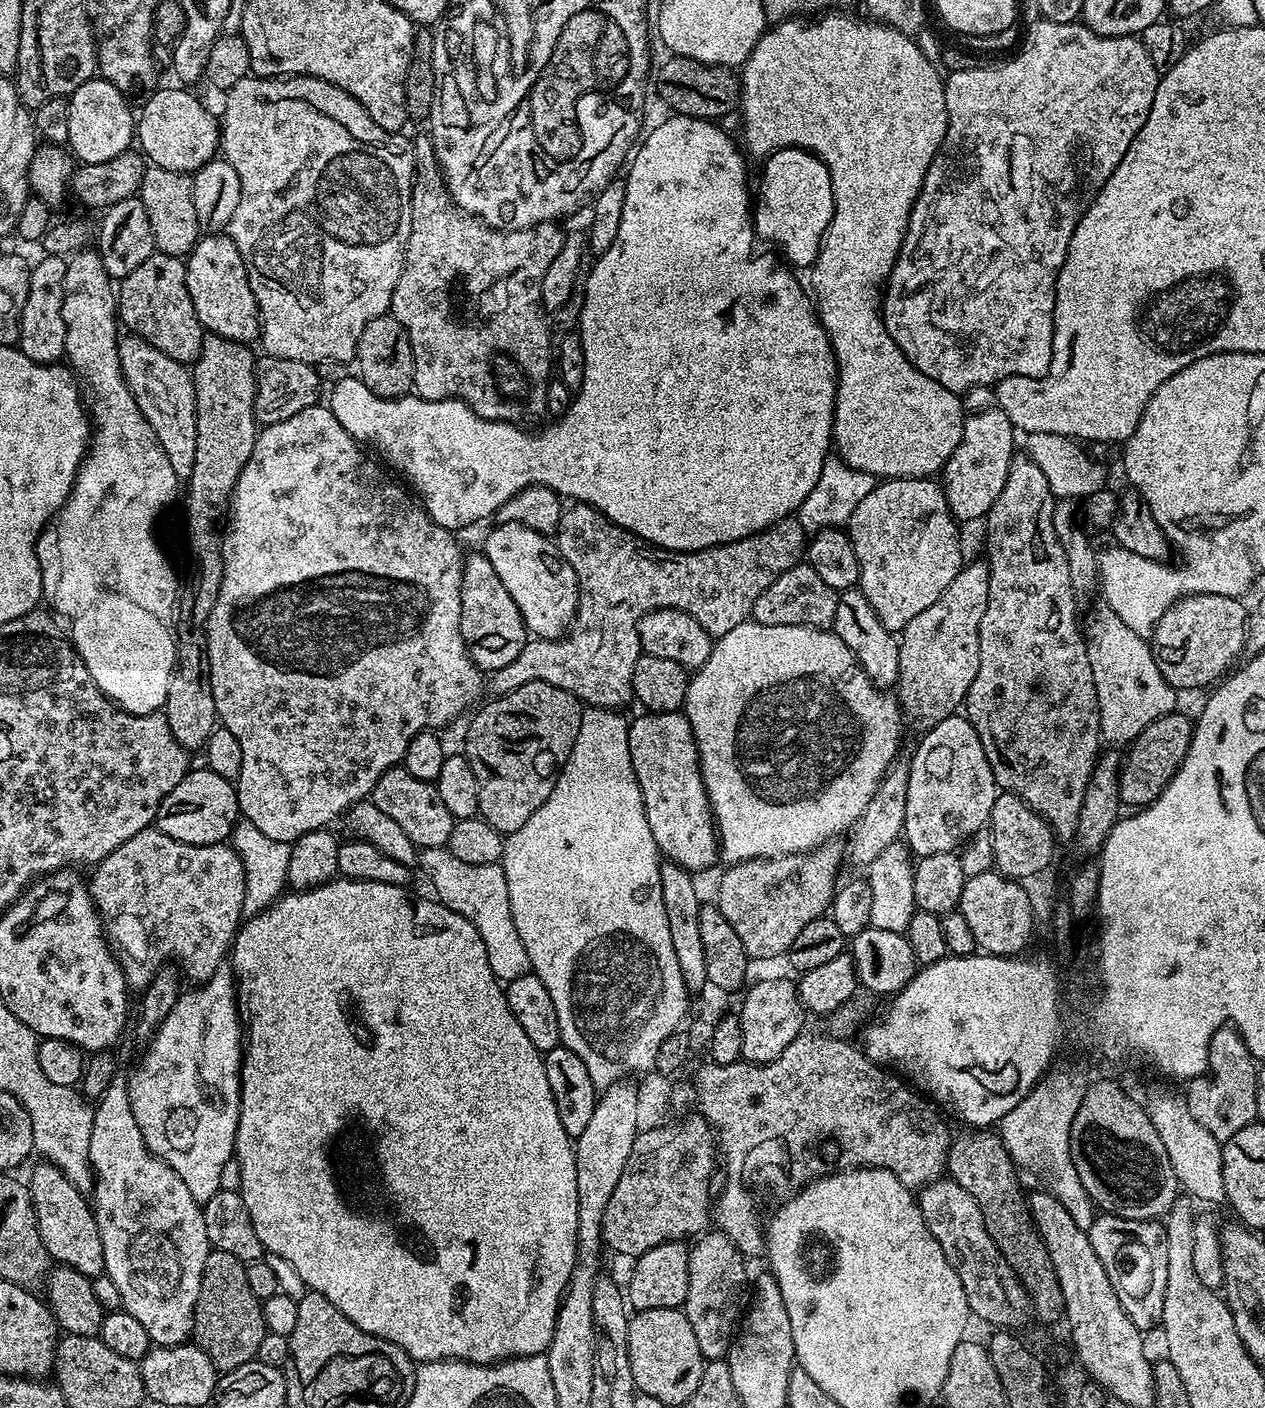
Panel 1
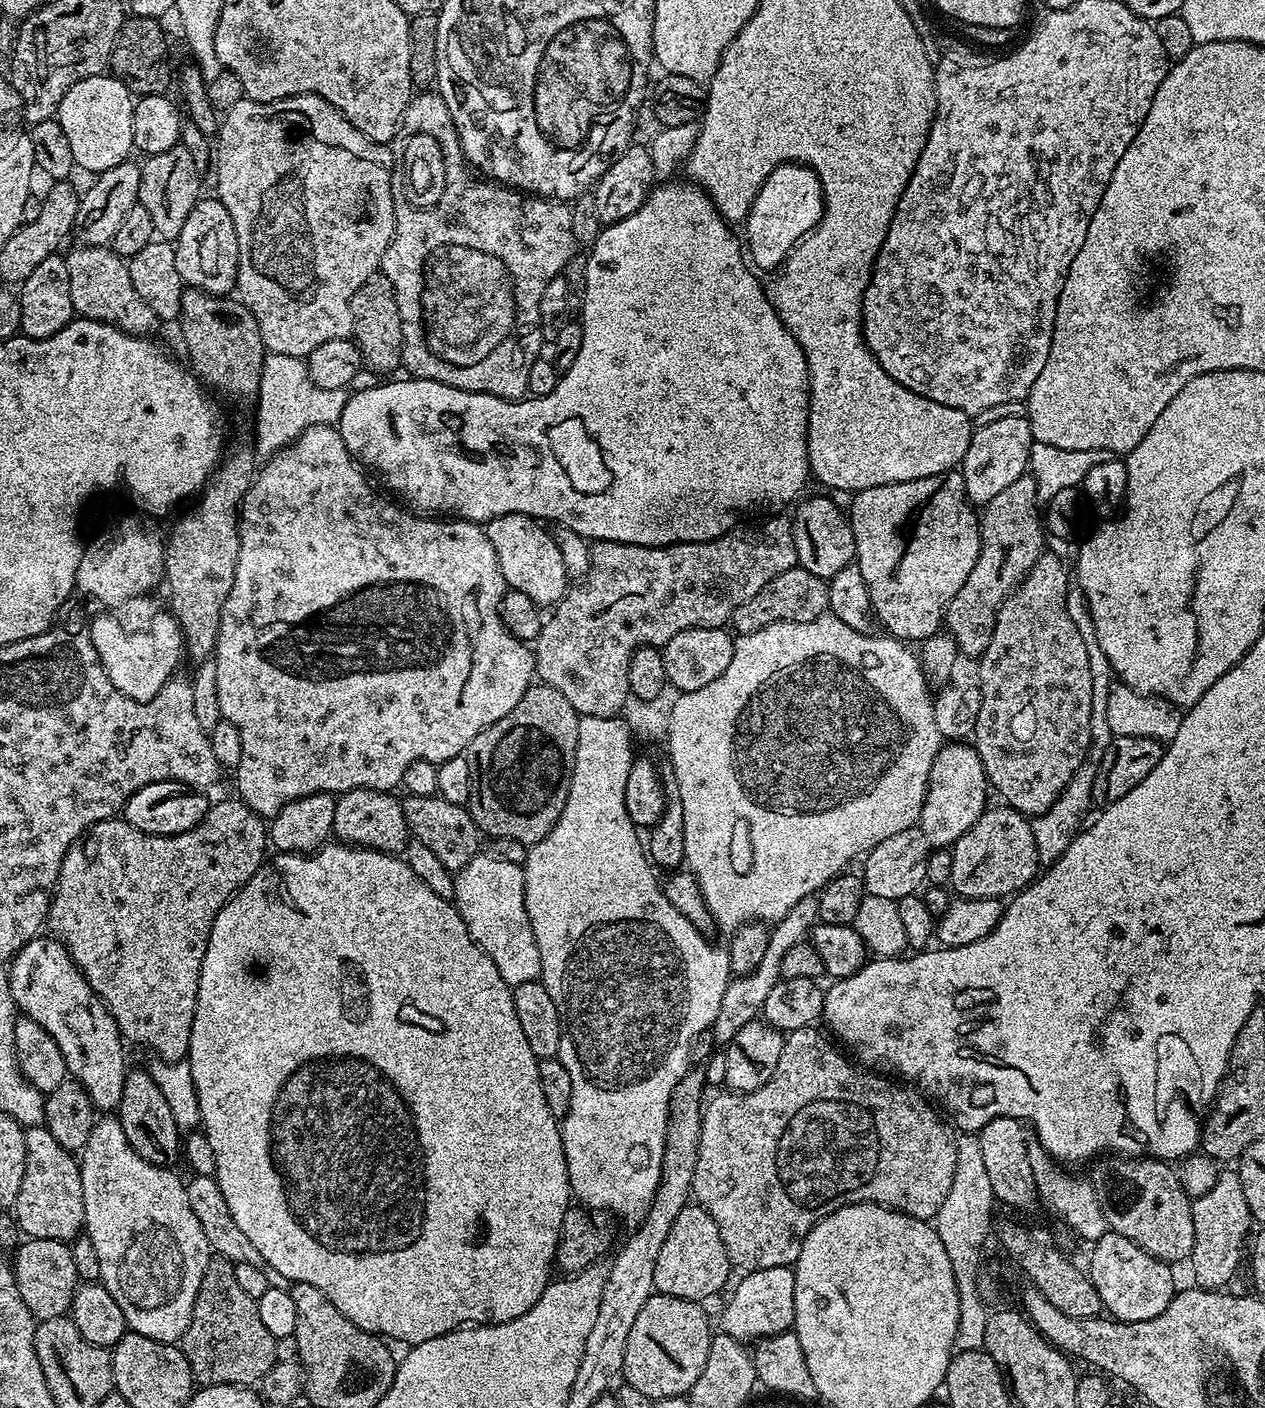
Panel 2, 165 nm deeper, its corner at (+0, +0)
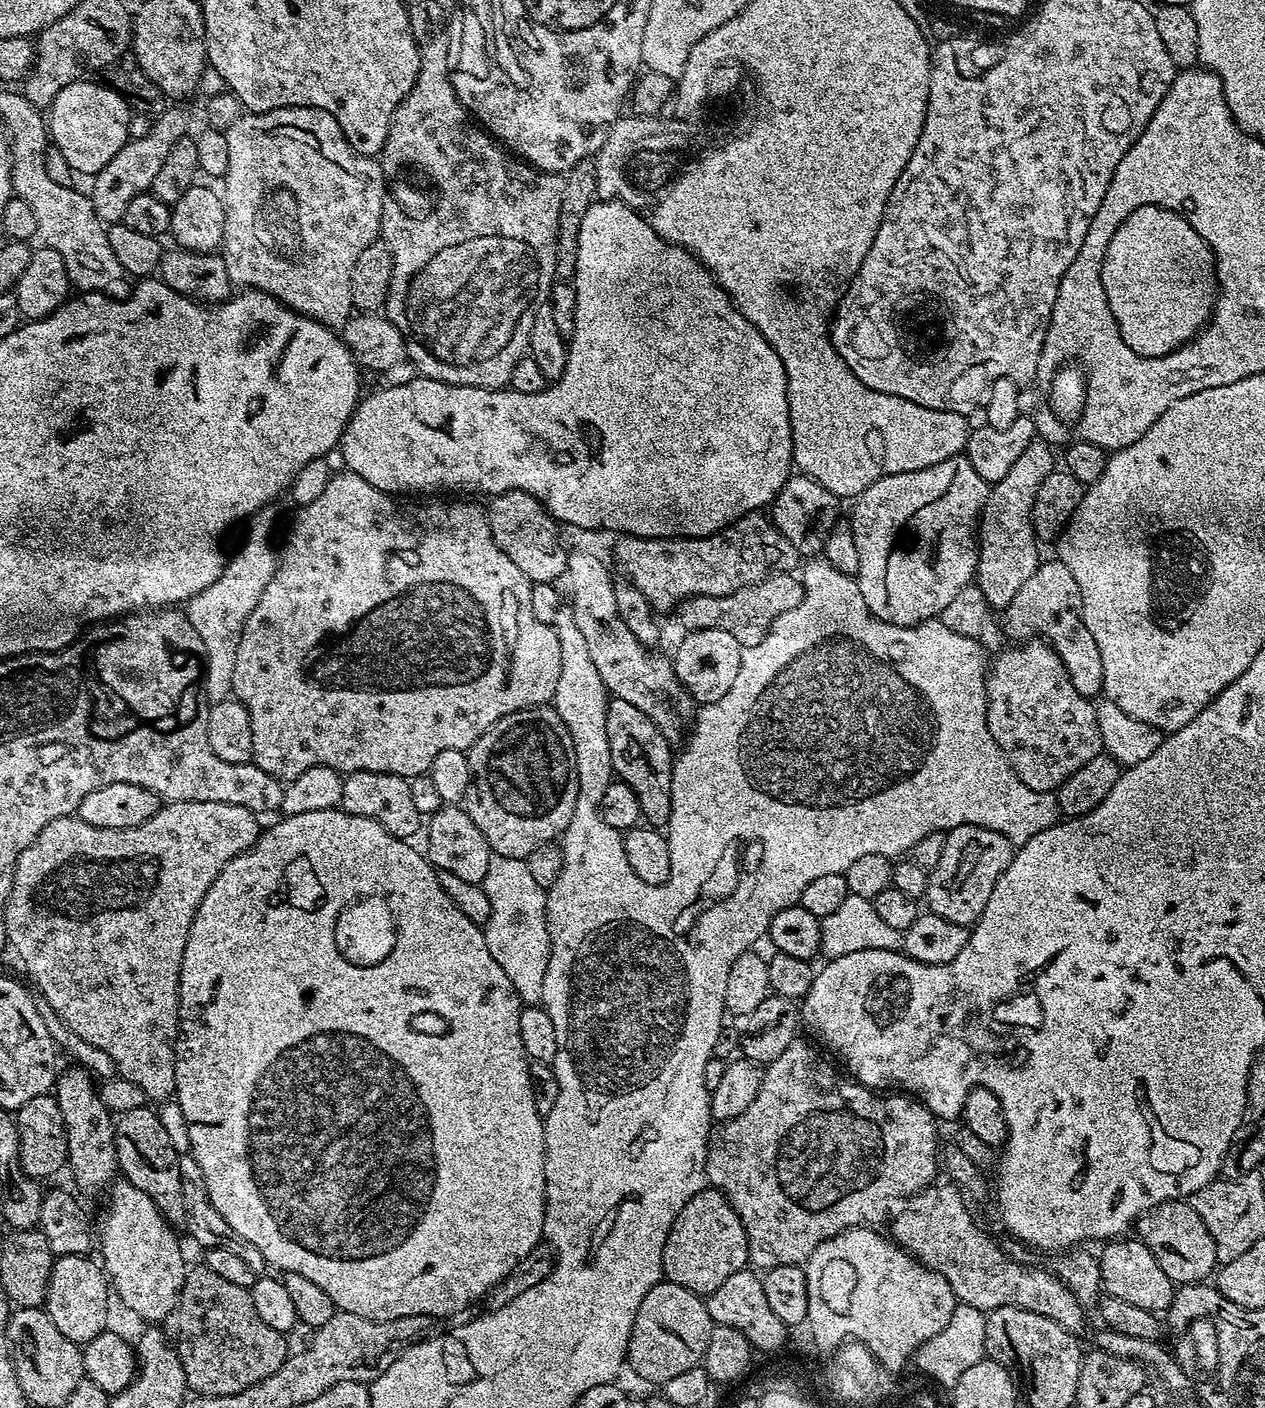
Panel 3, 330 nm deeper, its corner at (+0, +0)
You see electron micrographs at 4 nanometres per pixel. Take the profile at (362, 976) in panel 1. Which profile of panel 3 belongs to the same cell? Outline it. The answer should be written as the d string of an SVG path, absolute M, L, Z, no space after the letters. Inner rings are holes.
M338 807L338 808L331 808L331 809L330 809L330 810L310 810L310 814L294 814L294 815L293 815L293 816L284 816L284 817L283 817L283 818L280 818L280 821L278 821L278 822L277 822L277 824L276 824L276 825L274 825L274 826L273 826L273 828L268 828L268 827L265 827L265 828L264 828L264 829L263 829L263 831L261 831L261 833L260 833L260 837L259 837L259 838L257 838L257 839L256 839L256 841L255 841L255 842L254 842L254 846L250 846L250 847L249 847L249 848L247 848L247 849L246 849L246 851L244 851L244 852L243 852L243 853L242 853L242 854L238 854L238 858L234 858L234 859L233 859L233 860L231 860L231 861L230 861L230 862L226 862L226 866L225 866L225 867L224 867L224 869L223 869L223 870L222 870L222 874L218 874L218 878L214 878L214 882L213 882L213 883L212 883L212 885L211 885L211 886L210 886L210 890L206 890L206 898L202 898L202 906L198 906L198 910L197 910L197 911L196 911L196 917L195 917L195 918L194 918L194 922L193 922L193 923L192 923L192 925L191 925L191 926L190 926L190 934L189 934L189 935L188 935L188 941L187 941L187 942L186 942L186 950L185 950L185 951L184 951L184 953L183 953L183 954L182 954L182 966L181 966L181 967L180 967L180 1031L179 1031L179 1033L178 1033L178 1035L177 1035L177 1038L176 1038L176 1094L175 1094L175 1097L174 1097L174 1100L175 1100L175 1101L176 1101L176 1102L177 1102L177 1103L179 1103L179 1104L180 1104L180 1106L181 1106L181 1108L182 1108L182 1112L183 1112L183 1114L185 1114L185 1118L186 1118L186 1125L188 1125L188 1127L189 1127L189 1146L190 1146L190 1148L191 1148L191 1151L190 1151L190 1155L191 1155L191 1156L193 1156L193 1157L194 1157L194 1158L195 1158L195 1160L196 1160L196 1161L197 1161L197 1162L198 1162L198 1166L199 1166L199 1167L200 1167L200 1169L201 1169L201 1170L202 1170L202 1178L206 1178L206 1194L210 1194L210 1202L214 1202L214 1210L218 1210L218 1214L222 1214L222 1218L226 1218L226 1222L230 1222L230 1227L231 1227L231 1228L233 1228L233 1229L234 1229L234 1230L238 1230L238 1234L242 1234L242 1238L246 1238L246 1242L250 1242L250 1243L251 1243L251 1244L253 1244L253 1245L254 1245L254 1246L258 1246L258 1251L260 1251L260 1253L262 1253L262 1258L263 1258L263 1259L264 1259L264 1262L265 1262L265 1265L268 1265L268 1266L271 1266L271 1267L272 1267L272 1264L273 1264L273 1266L274 1266L274 1267L276 1267L276 1268L280 1268L280 1269L279 1269L279 1271L280 1271L280 1272L281 1272L281 1273L285 1273L285 1272L293 1272L293 1273L294 1273L294 1274L302 1274L302 1278L310 1278L310 1282L314 1282L314 1286L318 1286L318 1287L319 1287L319 1288L321 1288L321 1289L322 1289L322 1290L326 1290L326 1294L327 1294L327 1295L328 1295L328 1296L329 1296L329 1298L330 1298L330 1299L332 1299L332 1302L333 1302L333 1305L335 1305L335 1307L336 1307L336 1308L337 1308L337 1309L339 1309L339 1311L341 1311L341 1312L349 1312L349 1313L350 1313L350 1314L358 1314L358 1315L359 1315L359 1316L361 1316L361 1317L362 1317L362 1318L370 1318L370 1319L371 1319L371 1320L393 1320L393 1319L394 1319L394 1318L406 1318L406 1317L407 1317L407 1316L409 1316L409 1315L410 1315L410 1314L426 1314L426 1315L427 1315L427 1316L434 1316L434 1317L437 1317L437 1318L443 1318L443 1316L452 1316L452 1315L454 1315L454 1314L455 1314L455 1312L460 1312L460 1311L462 1311L462 1310L463 1310L463 1308L468 1308L468 1307L470 1307L470 1306L471 1306L471 1304L472 1304L472 1303L474 1303L474 1302L475 1302L475 1300L480 1300L480 1301L483 1301L483 1300L484 1300L484 1299L485 1299L485 1297L487 1297L487 1295L488 1295L488 1293L489 1293L489 1292L491 1292L491 1290L492 1290L492 1288L493 1288L493 1287L494 1287L494 1286L498 1286L498 1282L502 1282L502 1278L506 1278L506 1274L510 1274L510 1270L514 1270L514 1266L518 1266L518 1262L522 1262L522 1258L526 1258L526 1254L530 1254L530 1250L534 1250L534 1246L538 1246L538 1245L539 1245L539 1244L540 1244L540 1243L542 1243L542 1237L543 1237L543 1235L544 1235L544 1207L545 1207L545 1206L546 1206L546 1166L545 1166L545 1165L544 1165L544 1117L543 1117L543 1116L540 1116L540 1115L539 1115L539 1114L538 1114L538 1106L534 1106L534 1090L533 1090L533 1089L532 1089L532 1087L531 1087L531 1086L530 1086L530 1070L529 1070L529 1069L528 1069L528 1066L529 1066L529 1063L530 1063L530 1061L529 1061L529 1058L528 1058L528 1055L526 1055L526 1053L525 1053L525 1052L524 1052L524 1047L523 1047L523 1046L522 1046L522 1034L518 1034L518 1018L519 1018L519 1017L520 1017L520 1010L521 1010L521 1007L522 1007L522 1001L521 1001L521 999L520 999L520 996L519 996L519 994L518 994L518 993L516 993L516 991L515 991L515 990L514 990L514 986L513 986L513 985L512 985L512 983L511 983L511 982L510 982L510 978L506 978L506 973L504 973L504 972L503 972L503 971L502 971L502 966L498 966L498 961L496 961L496 959L495 959L495 958L494 958L494 957L493 957L493 956L491 956L491 955L490 955L490 946L486 946L486 938L485 938L485 937L484 937L484 929L483 929L483 927L481 927L481 925L479 925L479 924L475 924L475 923L474 923L474 922L470 922L470 918L466 918L466 914L462 914L462 910L458 910L458 906L454 906L454 902L450 902L450 894L446 894L446 890L442 890L442 882L438 882L438 871L437 871L437 869L435 869L435 868L433 868L433 866L432 866L432 863L430 863L430 862L429 862L429 860L428 860L428 858L427 858L427 855L425 855L425 853L424 853L424 852L423 852L423 851L421 851L421 849L420 849L420 852L419 852L419 850L418 850L418 849L416 849L416 848L411 848L411 847L412 847L412 846L413 846L413 845L412 845L412 844L411 844L411 843L409 843L409 841L406 841L406 840L400 840L400 839L398 839L398 837L396 837L396 836L392 836L392 835L391 835L391 834L390 834L390 830L386 830L386 829L385 829L385 828L383 828L383 827L382 827L382 826L381 826L381 825L380 825L380 824L379 824L379 823L378 823L378 822L374 822L374 818L362 818L362 817L361 817L361 816L359 816L359 815L358 815L358 814L350 814L350 813L349 813L349 812L346 812L346 811L344 811L344 809L343 809L343 808L341 808L341 807ZM373 894L375 894L375 895L378 895L378 896L383 896L383 897L384 897L384 899L385 899L385 900L387 900L387 901L388 901L388 905L389 905L389 906L390 906L390 910L391 910L391 911L392 911L392 923L393 923L393 925L394 925L394 943L393 943L393 946L392 946L392 952L391 952L391 954L390 954L390 955L389 955L389 956L387 956L387 958L386 958L386 959L385 959L385 960L383 960L383 961L382 961L382 962L378 962L378 963L377 963L377 964L375 964L375 965L374 965L374 966L366 966L366 967L365 967L365 968L363 968L363 967L362 967L362 966L350 966L350 962L346 962L346 958L342 958L342 954L338 954L338 946L337 946L337 945L336 945L336 943L335 943L335 942L334 942L334 930L335 930L335 929L336 929L336 923L337 923L337 922L338 922L338 914L342 914L342 910L343 910L343 909L344 909L344 908L345 908L345 907L346 907L346 905L348 905L348 904L351 904L351 903L353 903L353 901L355 901L355 900L356 900L356 899L357 899L357 898L367 898L367 897L369 897L369 896L371 896L371 895L373 895Z

